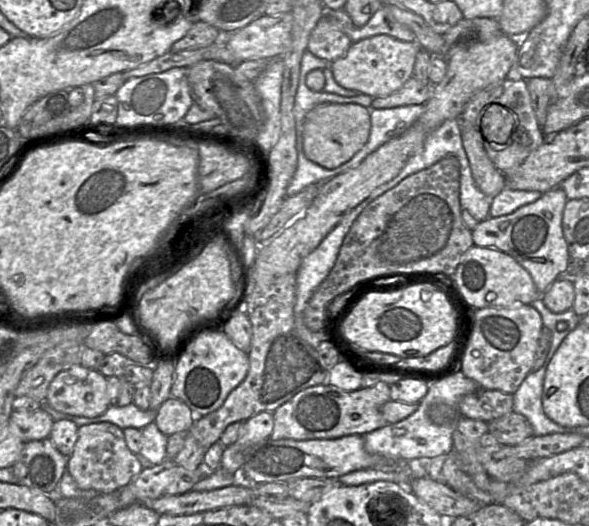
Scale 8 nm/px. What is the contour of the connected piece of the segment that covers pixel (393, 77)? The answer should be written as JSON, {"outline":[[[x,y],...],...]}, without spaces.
{"outline":[[[380,34],[351,44],[347,52],[330,64],[335,81],[345,89],[385,97],[399,90],[412,76],[416,55],[421,49],[416,42],[404,42]]]}

